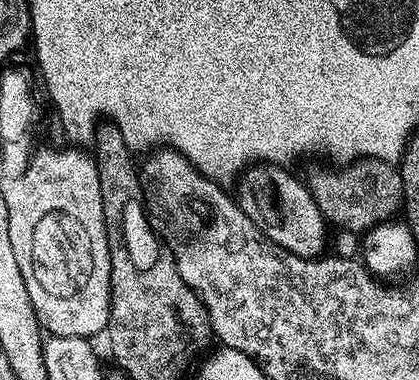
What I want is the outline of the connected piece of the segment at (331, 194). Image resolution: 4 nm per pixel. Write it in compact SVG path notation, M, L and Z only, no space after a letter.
M353 160L338 170L331 168L323 168L306 177L305 183L325 220L334 227L336 224L336 229L366 234L379 224L388 223L394 217L391 215L402 209L403 183L399 169L392 161Z

